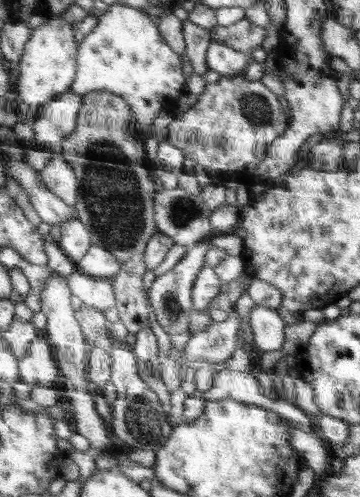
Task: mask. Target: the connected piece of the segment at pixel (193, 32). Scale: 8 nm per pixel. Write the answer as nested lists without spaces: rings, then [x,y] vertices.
[[[190,20],[183,22],[183,39],[185,42],[185,54],[192,64],[193,72],[204,76],[208,65],[206,64],[206,55],[209,44],[212,42],[208,30],[198,28]]]

